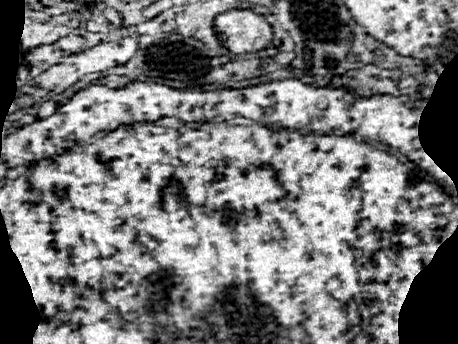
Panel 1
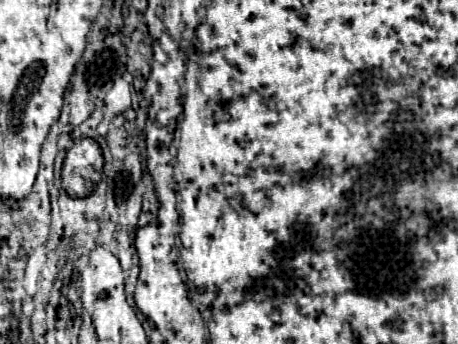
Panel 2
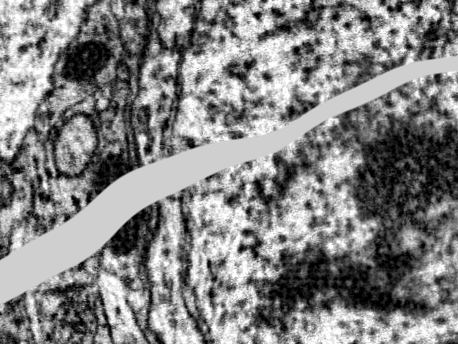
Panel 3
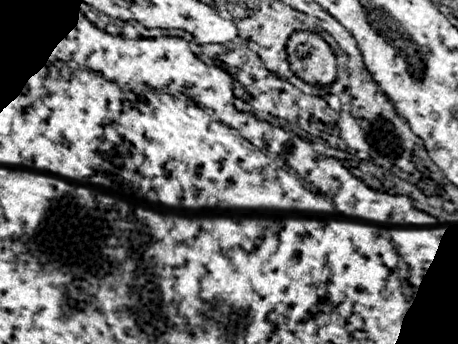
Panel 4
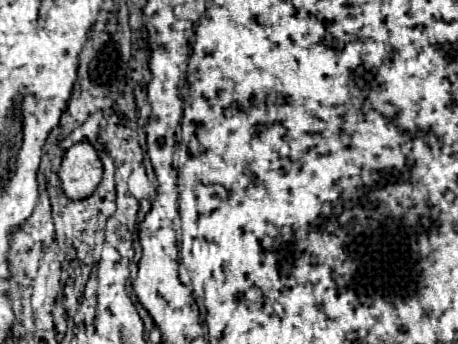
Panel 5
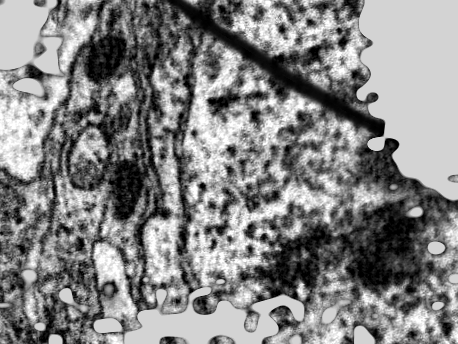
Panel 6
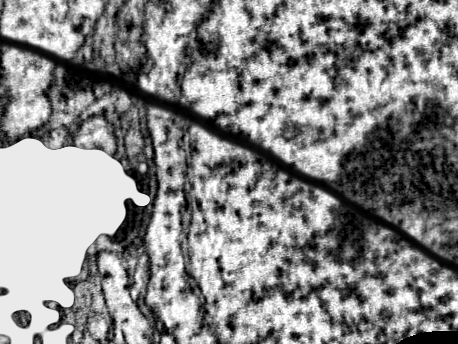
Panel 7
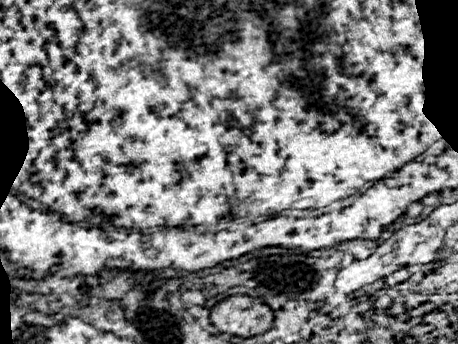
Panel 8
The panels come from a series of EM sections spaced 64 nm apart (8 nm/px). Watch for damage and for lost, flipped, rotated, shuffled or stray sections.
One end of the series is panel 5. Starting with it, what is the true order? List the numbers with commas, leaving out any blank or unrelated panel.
5, 4, 2, 6, 3, 8, 7, 1

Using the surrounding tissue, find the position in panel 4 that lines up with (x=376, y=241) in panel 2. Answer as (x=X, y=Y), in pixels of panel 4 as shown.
(x=92, y=242)

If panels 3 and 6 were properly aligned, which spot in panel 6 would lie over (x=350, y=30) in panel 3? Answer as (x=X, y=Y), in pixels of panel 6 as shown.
(x=344, y=54)

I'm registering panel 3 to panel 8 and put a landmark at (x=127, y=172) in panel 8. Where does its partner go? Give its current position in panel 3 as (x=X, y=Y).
(x=241, y=61)

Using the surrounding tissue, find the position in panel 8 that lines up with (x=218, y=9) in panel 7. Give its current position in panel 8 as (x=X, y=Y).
(x=54, y=203)

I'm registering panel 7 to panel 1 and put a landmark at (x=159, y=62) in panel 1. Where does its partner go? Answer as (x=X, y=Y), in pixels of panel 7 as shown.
(x=125, y=229)

